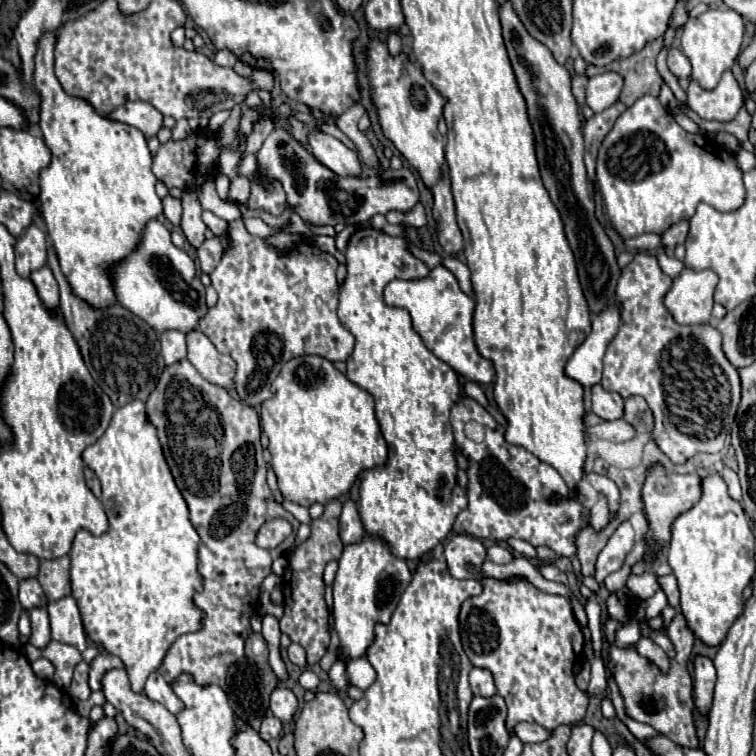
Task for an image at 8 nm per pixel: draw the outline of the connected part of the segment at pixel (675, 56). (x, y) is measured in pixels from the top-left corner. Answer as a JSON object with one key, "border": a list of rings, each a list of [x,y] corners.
{"border":[[[674,46],[668,50],[668,68],[676,78],[690,78],[692,74],[690,60],[684,56],[680,48],[674,48]]]}

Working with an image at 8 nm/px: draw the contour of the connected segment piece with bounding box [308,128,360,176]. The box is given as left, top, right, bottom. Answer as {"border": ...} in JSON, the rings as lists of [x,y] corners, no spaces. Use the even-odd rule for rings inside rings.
{"border":[[[314,128],[308,134],[308,144],[310,144],[314,158],[326,168],[330,168],[334,174],[338,176],[358,176],[360,174],[358,156],[334,136],[328,136],[320,132],[318,128]]]}

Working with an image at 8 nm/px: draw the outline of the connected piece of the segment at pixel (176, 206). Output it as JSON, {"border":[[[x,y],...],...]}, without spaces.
{"border":[[[166,196],[162,204],[164,204],[164,218],[170,224],[178,226],[180,224],[180,218],[182,218],[182,204],[180,204],[180,200],[176,200],[172,196]]]}

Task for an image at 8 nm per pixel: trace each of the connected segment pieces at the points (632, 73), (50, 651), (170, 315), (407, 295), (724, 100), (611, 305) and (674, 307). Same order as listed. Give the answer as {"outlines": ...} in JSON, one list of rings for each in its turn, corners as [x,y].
{"outlines":[[[[656,38],[654,42],[646,44],[640,52],[632,54],[626,60],[618,60],[612,66],[606,68],[596,68],[596,66],[588,66],[586,68],[586,76],[594,76],[600,72],[618,72],[624,78],[624,88],[620,94],[620,102],[624,102],[626,106],[632,106],[640,96],[644,94],[652,94],[658,96],[660,86],[664,84],[662,76],[656,70],[656,56],[664,46],[664,38]]],[[[48,642],[46,648],[36,648],[32,644],[28,644],[24,648],[24,656],[34,662],[38,658],[46,658],[54,664],[56,672],[54,672],[54,684],[60,690],[68,690],[70,682],[72,682],[72,672],[76,668],[78,662],[82,662],[82,652],[76,646],[70,644],[62,644],[62,642]]],[[[158,218],[144,226],[136,250],[114,264],[110,274],[116,302],[140,316],[156,332],[174,328],[186,334],[194,330],[198,326],[198,318],[206,314],[206,294],[200,278],[196,282],[194,260],[170,242],[170,232]]],[[[432,268],[430,276],[424,280],[392,280],[386,290],[384,290],[384,300],[390,306],[400,306],[406,308],[412,316],[412,326],[426,344],[426,348],[452,366],[460,376],[464,376],[470,382],[476,384],[490,384],[494,380],[494,368],[488,360],[484,360],[474,344],[474,334],[472,334],[472,314],[474,314],[474,300],[472,296],[464,294],[458,286],[456,276],[444,268]]],[[[730,70],[722,74],[722,80],[714,90],[704,90],[696,80],[690,80],[686,92],[688,106],[704,120],[730,122],[734,120],[744,102],[744,92]]],[[[612,298],[608,302],[608,308],[600,312],[600,316],[592,318],[592,332],[574,350],[574,356],[570,356],[566,364],[566,374],[578,380],[584,386],[586,394],[590,392],[592,384],[600,382],[602,358],[604,358],[606,346],[616,336],[618,326],[620,326],[620,302]]],[[[684,268],[680,276],[672,280],[664,304],[678,324],[706,324],[712,312],[712,294],[718,284],[718,276],[712,270]]]]}

